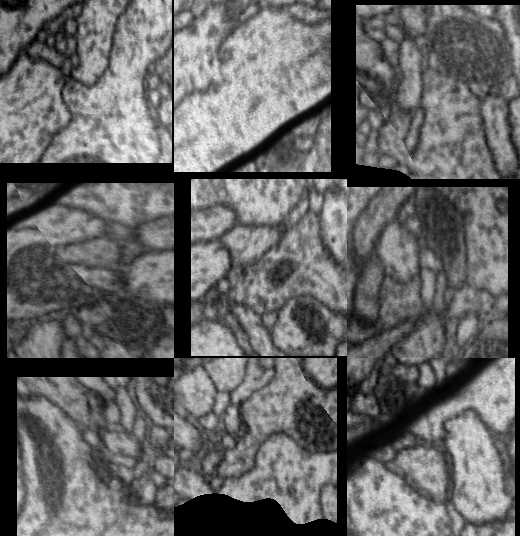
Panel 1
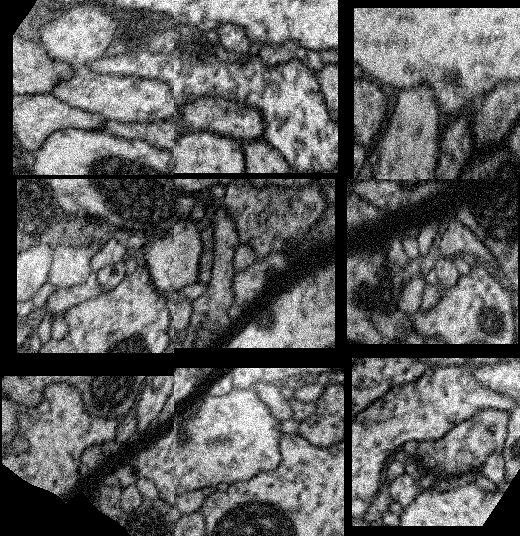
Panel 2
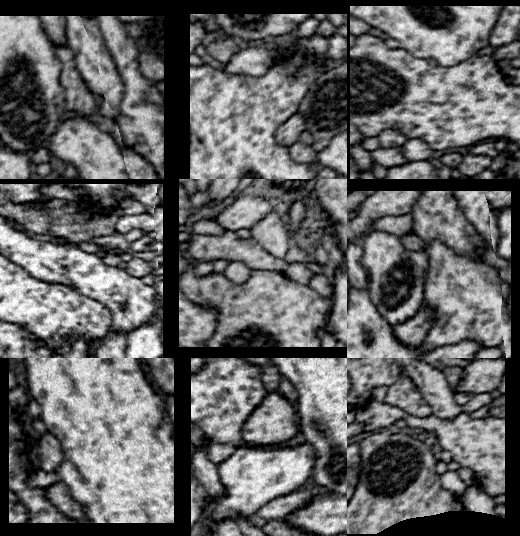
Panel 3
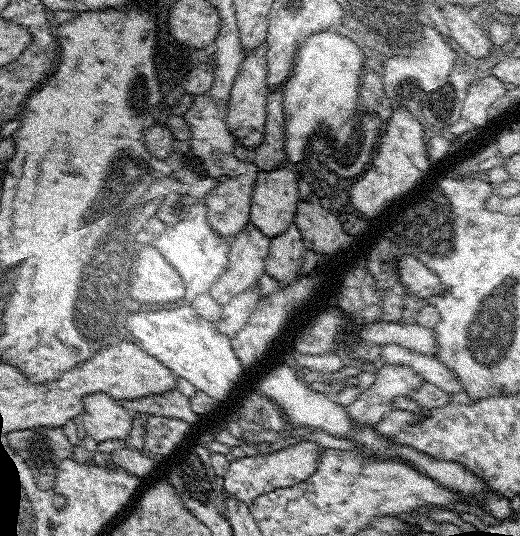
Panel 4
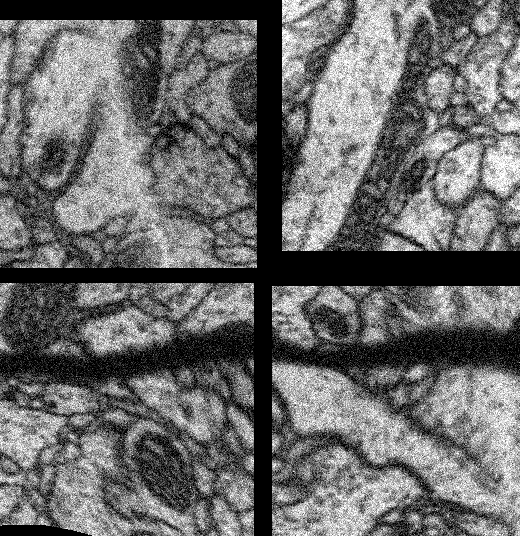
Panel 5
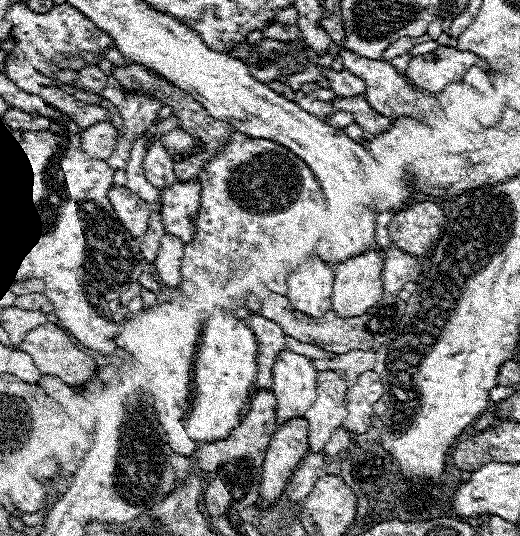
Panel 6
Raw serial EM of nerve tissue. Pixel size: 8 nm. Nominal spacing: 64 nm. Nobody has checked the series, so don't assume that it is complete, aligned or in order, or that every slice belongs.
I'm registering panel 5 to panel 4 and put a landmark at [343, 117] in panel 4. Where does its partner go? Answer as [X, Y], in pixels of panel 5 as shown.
[86, 113]

